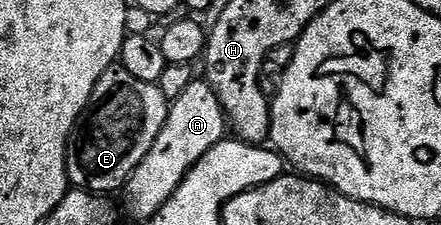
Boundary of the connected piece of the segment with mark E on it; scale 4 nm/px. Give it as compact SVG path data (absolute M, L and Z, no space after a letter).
M119 67L107 69L98 79L86 107L80 112L80 118L72 129L72 137L68 141L68 180L75 188L86 189L90 193L112 195L112 192L123 190L128 184L128 176L135 171L138 163L146 159L150 147L154 147L154 139L162 131L168 118L170 102L162 95L159 84L142 83L142 79L134 79L130 71Z

